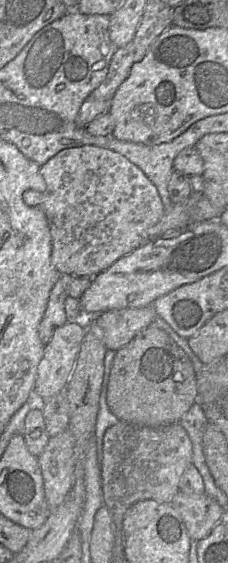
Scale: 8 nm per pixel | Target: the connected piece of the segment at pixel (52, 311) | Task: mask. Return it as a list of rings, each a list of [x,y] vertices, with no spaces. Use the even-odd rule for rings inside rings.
[[[60,274],[53,286],[43,318],[38,326],[38,335],[43,344],[47,344],[53,337],[55,331],[63,326],[68,317],[65,311],[65,299],[71,280],[78,276]]]

